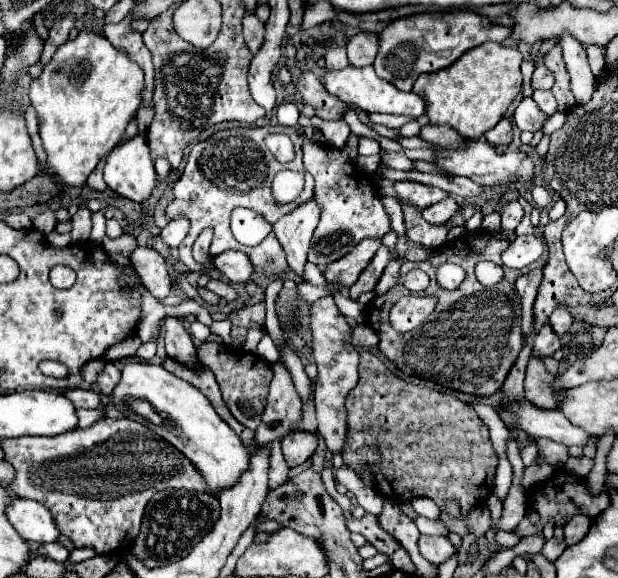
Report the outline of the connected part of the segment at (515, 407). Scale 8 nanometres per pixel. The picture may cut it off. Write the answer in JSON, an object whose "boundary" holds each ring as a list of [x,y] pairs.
{"boundary":[[[519,401],[509,407],[505,407],[501,413],[501,419],[507,427],[521,427],[531,437],[547,437],[557,443],[563,443],[567,447],[577,445],[585,447],[593,435],[573,425],[561,411],[543,411],[531,405],[529,401]]]}

